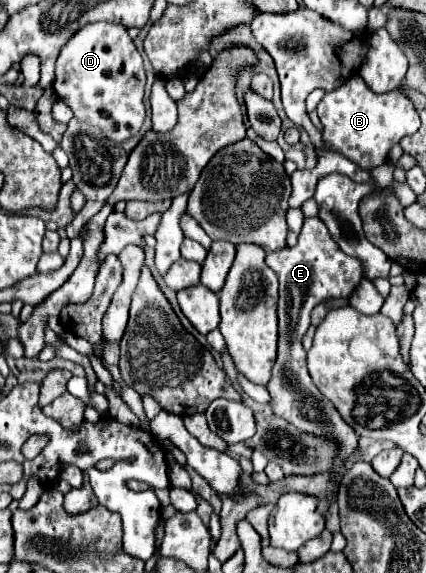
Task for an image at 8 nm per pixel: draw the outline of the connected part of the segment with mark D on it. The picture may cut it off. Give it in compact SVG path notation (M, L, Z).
M98 21L80 27L60 49L52 89L72 109L74 119L98 127L110 141L124 143L144 125L144 85L142 57L128 31L118 23Z

